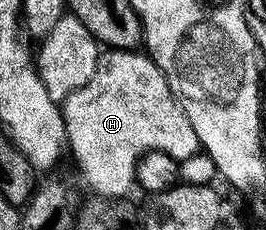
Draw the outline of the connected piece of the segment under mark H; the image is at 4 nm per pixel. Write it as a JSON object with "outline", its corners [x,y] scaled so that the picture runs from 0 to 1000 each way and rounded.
{"outline":[[[402,217],[312,378],[229,452],[256,657],[278,670],[357,848],[474,857],[508,809],[519,704],[560,657],[613,657],[665,700],[748,670],[752,626],[617,317],[560,235]]]}

